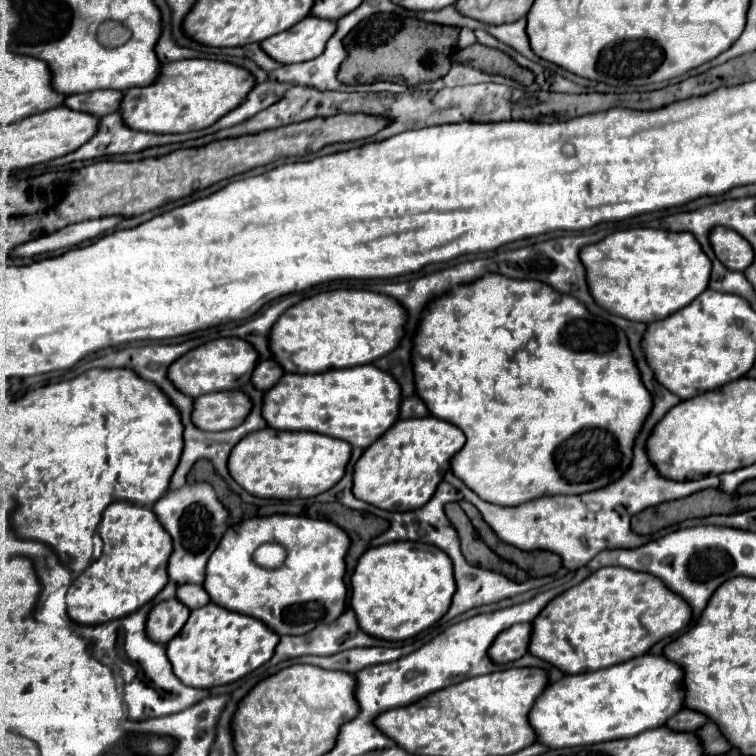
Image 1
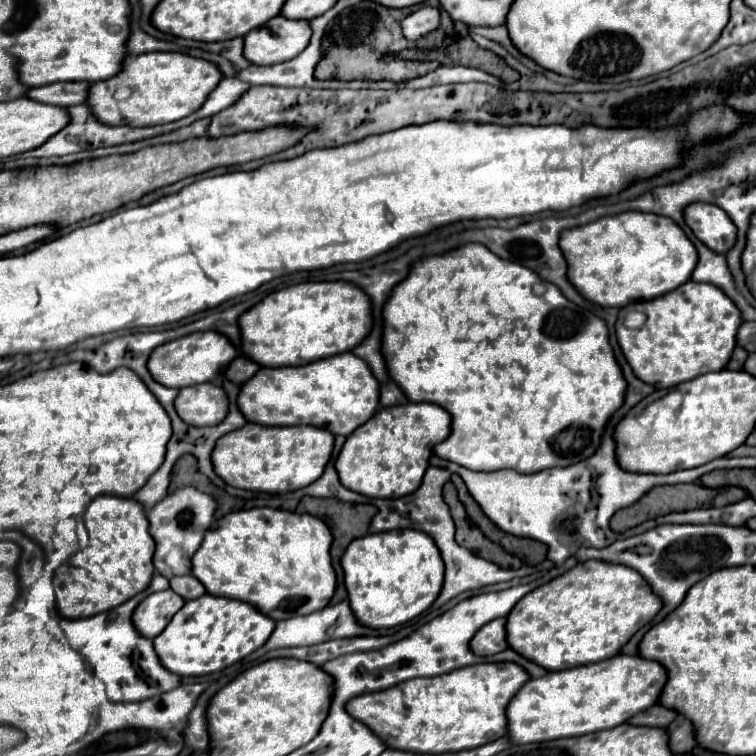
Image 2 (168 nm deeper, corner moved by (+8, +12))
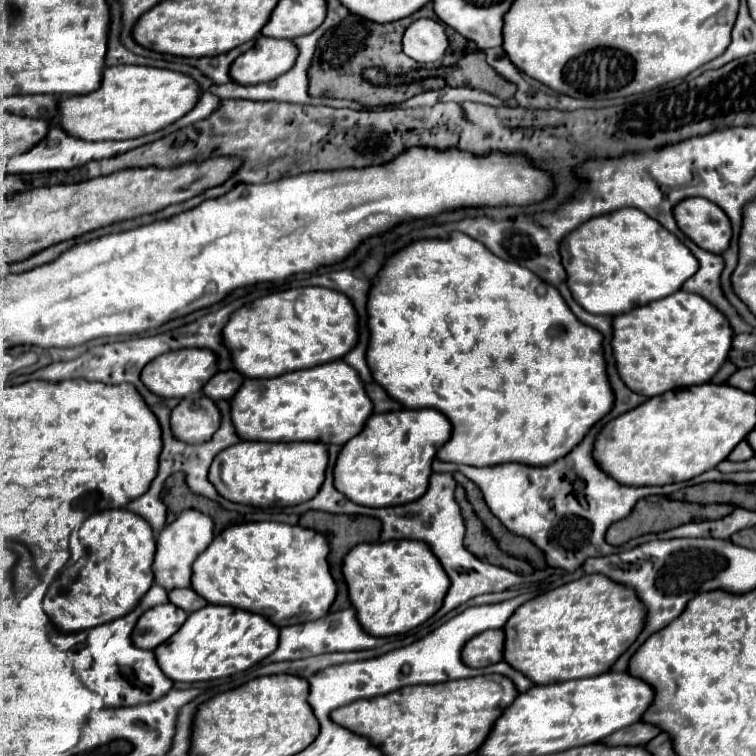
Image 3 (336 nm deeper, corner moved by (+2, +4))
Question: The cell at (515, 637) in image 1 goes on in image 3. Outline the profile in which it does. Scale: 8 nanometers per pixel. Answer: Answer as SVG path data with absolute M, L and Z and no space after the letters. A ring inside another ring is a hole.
M487 630L479 636L471 638L463 648L463 662L471 668L483 668L489 664L497 664L503 660L505 648L505 632L503 630Z

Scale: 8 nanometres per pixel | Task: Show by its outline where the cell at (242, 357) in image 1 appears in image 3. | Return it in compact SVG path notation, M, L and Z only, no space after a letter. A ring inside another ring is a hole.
M183 348L183 350L167 352L167 354L157 356L155 360L151 360L143 368L141 380L157 396L163 396L163 398L185 398L185 396L199 394L203 390L203 384L207 384L207 380L211 380L211 376L215 376L215 374L217 374L217 356L211 350L205 350L205 348Z

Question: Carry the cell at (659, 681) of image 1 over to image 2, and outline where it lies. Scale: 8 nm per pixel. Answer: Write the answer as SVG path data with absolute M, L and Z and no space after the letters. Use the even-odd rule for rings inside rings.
M625 654L587 666L547 672L537 680L525 682L509 702L505 710L507 738L513 744L533 744L615 728L653 706L665 682L667 672L661 664Z

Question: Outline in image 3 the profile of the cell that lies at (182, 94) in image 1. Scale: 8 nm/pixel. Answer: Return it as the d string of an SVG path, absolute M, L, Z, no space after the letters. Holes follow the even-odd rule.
M111 66L103 72L101 88L83 96L59 96L57 122L83 140L127 140L163 130L183 118L199 102L199 84L175 70L153 66Z

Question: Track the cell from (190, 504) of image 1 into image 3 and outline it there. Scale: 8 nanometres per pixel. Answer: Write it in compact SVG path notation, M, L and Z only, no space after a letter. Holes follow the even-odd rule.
M183 510L171 524L167 524L157 534L157 554L153 562L155 582L165 590L189 588L191 586L191 566L197 556L211 544L213 540L213 520L199 510Z

